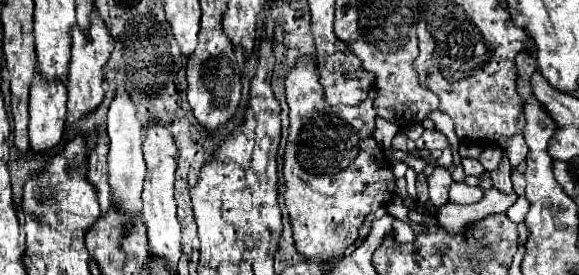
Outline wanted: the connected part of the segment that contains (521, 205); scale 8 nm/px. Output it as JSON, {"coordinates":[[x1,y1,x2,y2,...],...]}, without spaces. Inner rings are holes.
{"coordinates":[[518,197,518,201,506,211,506,215,514,221,514,223,524,222,526,217,526,209,528,209,528,199,526,197]]}

